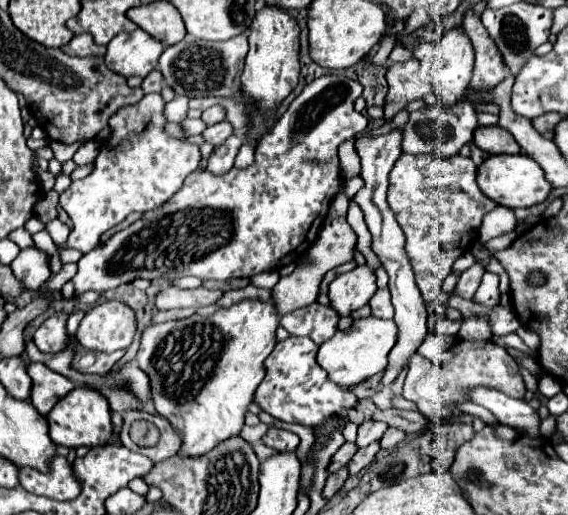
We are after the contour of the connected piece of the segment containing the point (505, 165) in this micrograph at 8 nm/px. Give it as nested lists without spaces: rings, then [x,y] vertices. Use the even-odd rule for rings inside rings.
[[[525,153],[519,155],[489,155],[483,165],[477,171],[477,181],[481,185],[481,191],[493,199],[497,205],[517,209],[517,207],[533,207],[547,199],[551,193],[551,183],[545,179],[545,171],[541,165],[537,165],[533,159],[525,157]]]

